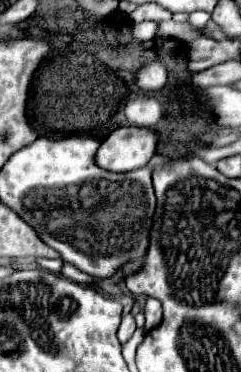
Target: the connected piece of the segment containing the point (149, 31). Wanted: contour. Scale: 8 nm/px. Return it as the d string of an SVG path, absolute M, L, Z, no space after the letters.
M139 23L139 25L133 25L131 35L133 35L135 41L149 41L149 39L155 37L155 23Z

